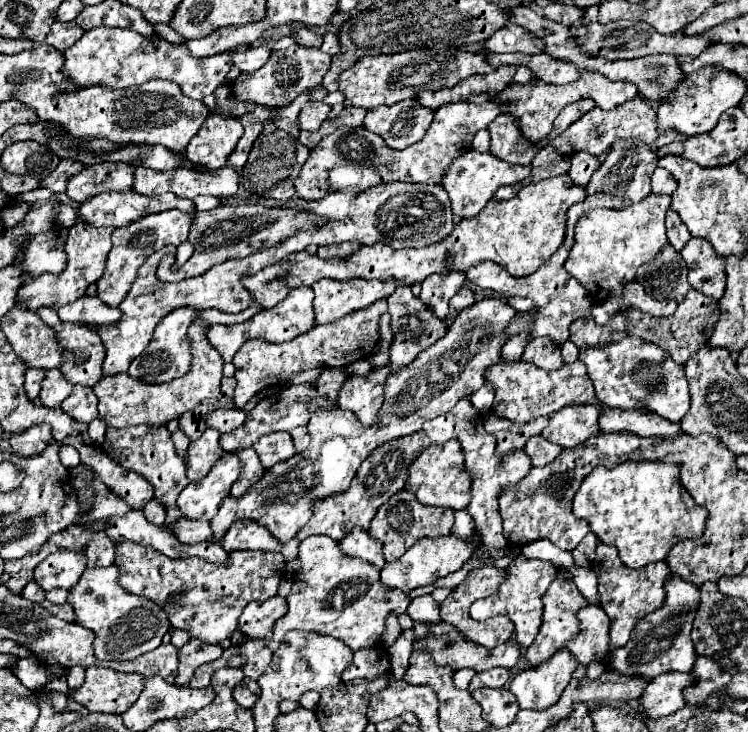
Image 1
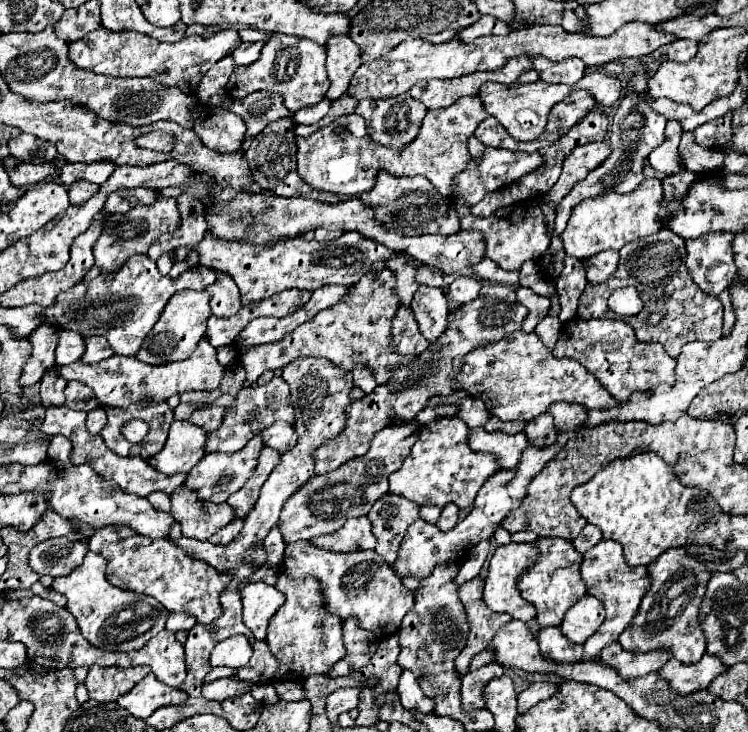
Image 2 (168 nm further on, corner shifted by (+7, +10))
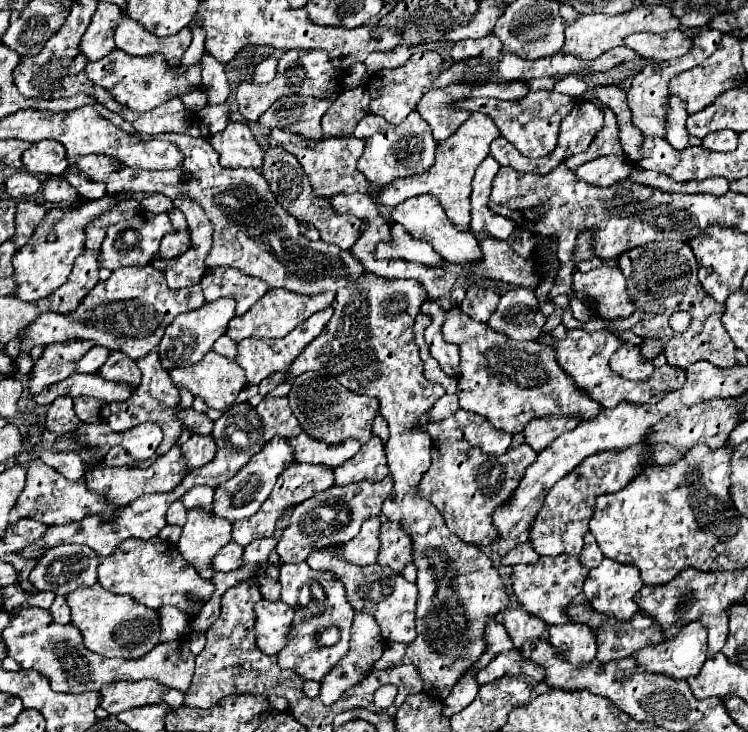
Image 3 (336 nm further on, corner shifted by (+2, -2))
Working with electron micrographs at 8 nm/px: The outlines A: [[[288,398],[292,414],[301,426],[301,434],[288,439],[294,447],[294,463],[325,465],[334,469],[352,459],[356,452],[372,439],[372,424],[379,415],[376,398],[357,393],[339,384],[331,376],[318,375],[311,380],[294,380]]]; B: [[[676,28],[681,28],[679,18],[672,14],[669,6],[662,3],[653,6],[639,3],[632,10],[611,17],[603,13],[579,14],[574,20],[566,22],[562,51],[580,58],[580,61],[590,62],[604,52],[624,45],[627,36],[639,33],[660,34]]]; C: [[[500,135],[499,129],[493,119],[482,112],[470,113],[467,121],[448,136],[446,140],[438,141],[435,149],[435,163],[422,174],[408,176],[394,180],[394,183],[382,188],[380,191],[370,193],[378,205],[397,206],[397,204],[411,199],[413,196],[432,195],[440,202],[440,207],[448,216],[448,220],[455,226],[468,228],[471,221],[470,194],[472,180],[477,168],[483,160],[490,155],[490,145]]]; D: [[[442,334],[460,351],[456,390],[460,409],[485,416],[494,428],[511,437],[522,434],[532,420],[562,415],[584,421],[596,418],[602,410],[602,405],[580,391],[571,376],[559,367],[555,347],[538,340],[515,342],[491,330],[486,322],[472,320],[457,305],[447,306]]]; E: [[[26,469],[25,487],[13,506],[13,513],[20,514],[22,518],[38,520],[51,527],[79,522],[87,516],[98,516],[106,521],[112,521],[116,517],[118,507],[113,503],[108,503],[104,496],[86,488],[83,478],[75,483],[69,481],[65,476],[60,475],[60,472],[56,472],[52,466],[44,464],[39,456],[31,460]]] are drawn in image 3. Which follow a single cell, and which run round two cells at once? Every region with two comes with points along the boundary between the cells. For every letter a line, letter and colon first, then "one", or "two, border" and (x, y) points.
A: two, border (302, 431), (317, 440), (322, 440), (329, 444), (340, 443), (352, 437), (361, 444)
B: one
C: one
D: one
E: one

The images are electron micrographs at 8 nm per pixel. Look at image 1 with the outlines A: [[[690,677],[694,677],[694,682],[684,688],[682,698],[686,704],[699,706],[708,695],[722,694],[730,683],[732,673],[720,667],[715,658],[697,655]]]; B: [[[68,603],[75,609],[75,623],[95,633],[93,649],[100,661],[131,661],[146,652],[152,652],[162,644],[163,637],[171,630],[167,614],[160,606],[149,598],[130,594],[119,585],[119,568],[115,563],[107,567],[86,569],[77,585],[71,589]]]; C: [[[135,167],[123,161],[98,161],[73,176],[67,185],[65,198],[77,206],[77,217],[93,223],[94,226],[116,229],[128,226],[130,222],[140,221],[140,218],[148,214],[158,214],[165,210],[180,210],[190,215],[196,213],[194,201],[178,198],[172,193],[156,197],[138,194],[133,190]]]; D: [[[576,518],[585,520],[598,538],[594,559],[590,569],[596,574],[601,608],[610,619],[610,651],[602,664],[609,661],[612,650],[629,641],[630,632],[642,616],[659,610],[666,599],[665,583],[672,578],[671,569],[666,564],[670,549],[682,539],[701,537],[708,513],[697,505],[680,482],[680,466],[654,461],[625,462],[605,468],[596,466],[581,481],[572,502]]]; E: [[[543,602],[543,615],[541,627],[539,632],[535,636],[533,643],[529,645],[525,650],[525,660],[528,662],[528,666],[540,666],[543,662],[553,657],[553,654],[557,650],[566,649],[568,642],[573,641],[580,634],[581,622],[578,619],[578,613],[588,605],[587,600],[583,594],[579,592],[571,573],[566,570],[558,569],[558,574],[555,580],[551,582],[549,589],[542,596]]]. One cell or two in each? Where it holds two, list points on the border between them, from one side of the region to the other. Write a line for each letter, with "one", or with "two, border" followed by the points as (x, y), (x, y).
A: one
B: one
C: two, border (132, 189), (128, 189), (125, 192), (101, 192), (77, 206)
D: two, border (598, 541), (612, 545), (619, 559), (630, 568), (639, 568), (660, 559), (665, 561)
E: one

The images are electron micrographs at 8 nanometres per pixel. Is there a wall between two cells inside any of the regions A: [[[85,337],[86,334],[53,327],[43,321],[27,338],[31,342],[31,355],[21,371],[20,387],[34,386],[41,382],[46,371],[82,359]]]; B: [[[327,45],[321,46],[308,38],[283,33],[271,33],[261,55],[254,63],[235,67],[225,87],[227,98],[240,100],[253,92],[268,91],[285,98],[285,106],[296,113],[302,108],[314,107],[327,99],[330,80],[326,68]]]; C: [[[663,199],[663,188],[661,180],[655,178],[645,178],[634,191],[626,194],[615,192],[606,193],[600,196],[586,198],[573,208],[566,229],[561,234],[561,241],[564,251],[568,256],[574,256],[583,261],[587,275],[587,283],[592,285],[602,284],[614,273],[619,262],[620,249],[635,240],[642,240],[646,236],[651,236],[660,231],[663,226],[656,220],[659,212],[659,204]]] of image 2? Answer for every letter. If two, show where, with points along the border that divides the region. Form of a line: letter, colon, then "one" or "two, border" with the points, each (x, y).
A: two, border (57, 328), (57, 345), (54, 350), (54, 361), (57, 365)
B: one
C: two, border (618, 251), (611, 248), (598, 251), (583, 261)

